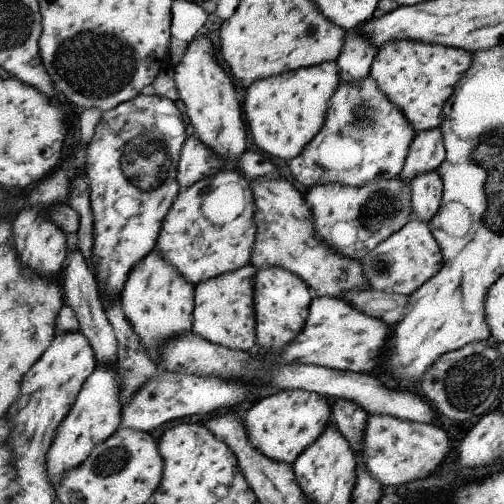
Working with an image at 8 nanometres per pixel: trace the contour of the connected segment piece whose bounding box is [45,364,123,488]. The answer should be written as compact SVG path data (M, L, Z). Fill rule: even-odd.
M115 364L111 368L105 366L95 368L95 372L83 384L81 392L77 394L77 402L73 404L71 412L65 416L65 424L61 424L61 428L57 428L57 436L53 436L53 448L49 448L45 456L45 472L49 474L49 482L53 484L53 488L59 488L59 484L63 482L61 478L67 472L69 474L75 472L91 456L91 450L97 444L109 440L109 436L113 436L113 432L117 432L117 428L121 426L123 408L119 402L117 386L119 386L119 376Z

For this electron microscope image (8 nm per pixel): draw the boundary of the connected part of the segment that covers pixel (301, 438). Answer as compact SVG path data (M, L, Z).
M277 390L277 394L255 402L243 414L243 420L245 420L247 436L253 448L257 448L261 454L265 454L271 460L291 466L297 460L297 456L321 436L323 426L329 420L329 406L325 398L315 392L307 392L307 390L279 392Z

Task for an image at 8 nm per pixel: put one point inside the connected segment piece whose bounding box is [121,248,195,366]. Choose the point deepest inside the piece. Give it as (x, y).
(158, 301)

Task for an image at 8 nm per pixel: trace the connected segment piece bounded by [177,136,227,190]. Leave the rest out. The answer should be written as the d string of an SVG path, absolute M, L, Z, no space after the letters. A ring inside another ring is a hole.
M191 136L181 150L181 160L177 166L177 182L181 190L191 188L199 180L211 178L227 166L227 160L217 156L209 146L205 146L199 138Z

